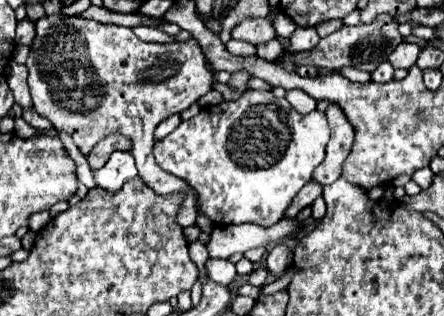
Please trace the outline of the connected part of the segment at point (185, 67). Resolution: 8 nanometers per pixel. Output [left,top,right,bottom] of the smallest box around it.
[27,16,211,228]

